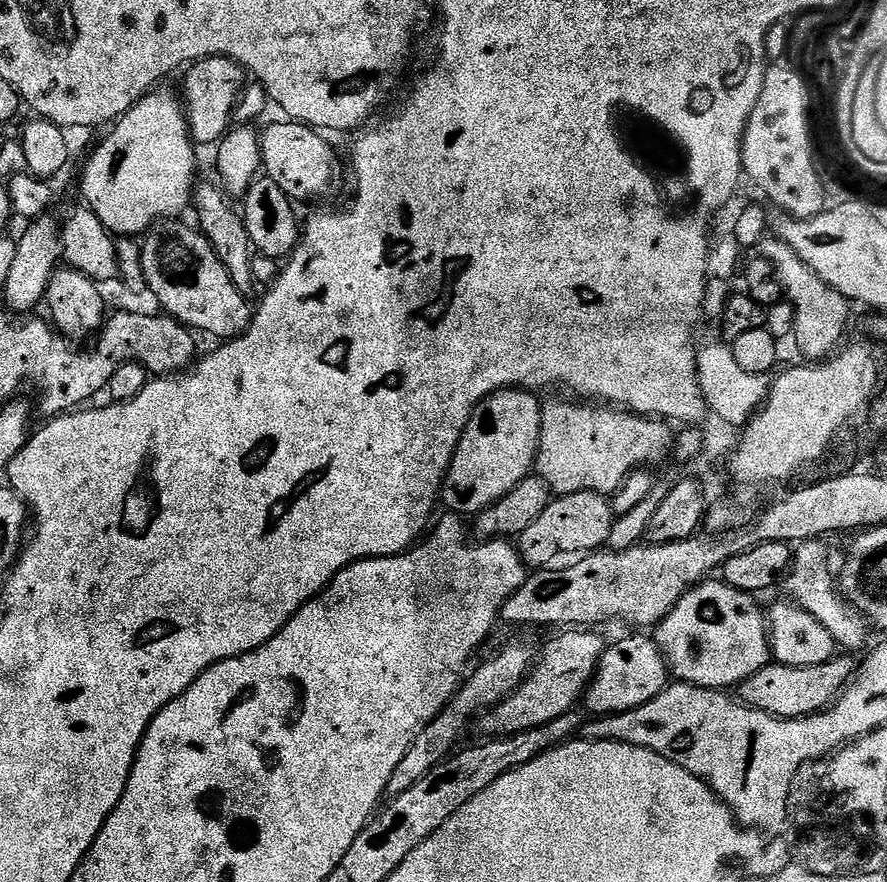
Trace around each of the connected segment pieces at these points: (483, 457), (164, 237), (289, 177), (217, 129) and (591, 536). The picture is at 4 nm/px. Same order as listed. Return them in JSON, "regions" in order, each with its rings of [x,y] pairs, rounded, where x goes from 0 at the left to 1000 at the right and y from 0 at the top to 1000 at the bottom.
{"regions":[[[[567,440],[557,447],[552,447],[546,452],[542,458],[534,465],[530,478],[525,483],[525,488],[521,492],[521,497],[516,501],[516,506],[512,510],[512,519],[505,529],[505,536],[501,539],[501,550],[496,553],[495,566],[498,571],[502,571],[506,582],[513,583],[520,587],[536,586],[538,580],[548,578],[557,569],[565,567],[570,560],[575,560],[575,556],[579,556],[579,551],[584,551],[584,546],[589,546],[603,532],[604,516],[607,515],[607,506],[609,505],[609,489],[611,488],[611,469],[613,464],[611,461],[611,454],[608,454],[605,446],[600,442],[592,442],[589,440]]],[[[191,247],[184,252],[177,252],[161,264],[157,273],[158,291],[160,293],[160,306],[167,321],[170,339],[176,339],[182,345],[184,353],[201,366],[218,378],[231,376],[234,381],[245,381],[245,387],[256,388],[265,385],[278,374],[284,366],[285,350],[280,349],[277,336],[264,324],[256,303],[247,295],[246,288],[237,279],[237,274],[230,264],[220,257],[211,259],[198,247]]],[[[333,138],[319,139],[304,142],[292,155],[293,179],[301,203],[311,207],[330,229],[356,227],[368,221],[379,204],[378,170],[357,146]]],[[[234,63],[230,68],[220,69],[206,86],[205,117],[212,133],[212,149],[215,150],[218,160],[222,164],[244,166],[259,149],[266,117],[272,104],[275,103],[277,79],[272,73],[254,63]]],[[[648,558],[637,562],[627,562],[619,566],[616,578],[611,578],[605,590],[598,592],[598,596],[593,596],[593,601],[586,604],[584,609],[586,632],[600,646],[639,644],[641,639],[649,638],[657,630],[666,630],[667,627],[678,625],[684,618],[691,588],[690,574],[684,561],[675,558]]]]}

